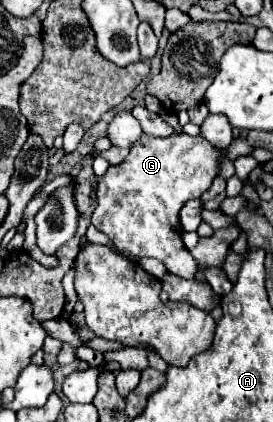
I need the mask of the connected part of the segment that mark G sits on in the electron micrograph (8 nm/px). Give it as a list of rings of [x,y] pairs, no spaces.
[[[142,136],[142,140],[130,148],[130,154],[122,164],[110,166],[108,172],[98,178],[98,206],[92,214],[92,224],[108,234],[114,246],[118,246],[126,256],[156,258],[164,262],[168,272],[192,280],[198,266],[182,242],[184,230],[180,226],[180,210],[188,200],[200,198],[210,188],[218,174],[222,156],[235,161],[250,152],[252,148],[248,142],[240,138],[221,152],[202,136]]]

